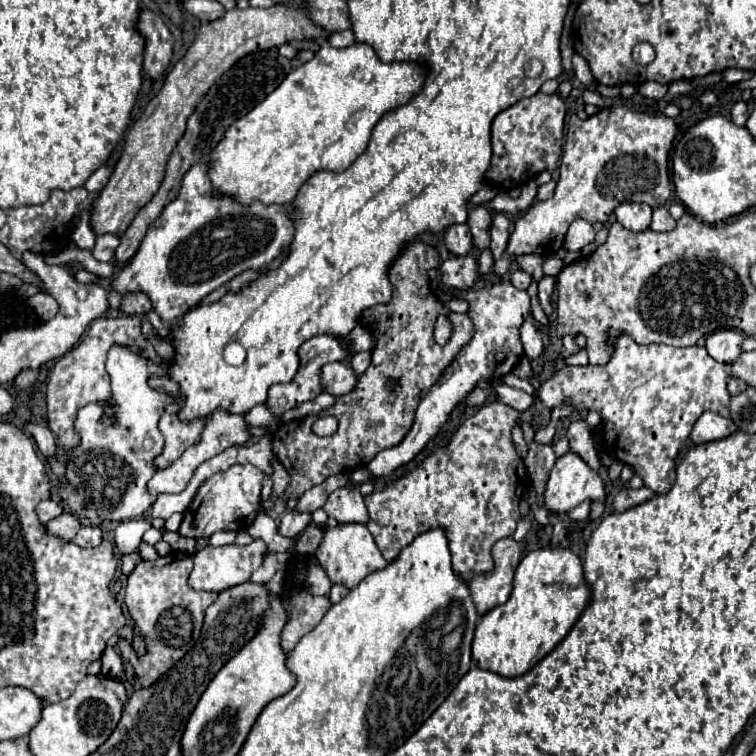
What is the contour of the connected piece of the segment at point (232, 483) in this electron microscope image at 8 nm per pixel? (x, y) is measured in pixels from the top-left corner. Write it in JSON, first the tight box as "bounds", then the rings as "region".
{"bounds":[179,463,263,539],"region":[[[251,463],[233,465],[223,473],[215,473],[199,487],[189,509],[183,513],[179,533],[183,537],[195,539],[195,537],[211,537],[217,531],[235,531],[235,533],[245,531],[253,523],[261,507],[261,485],[263,485],[263,471],[255,469],[255,465]]]}

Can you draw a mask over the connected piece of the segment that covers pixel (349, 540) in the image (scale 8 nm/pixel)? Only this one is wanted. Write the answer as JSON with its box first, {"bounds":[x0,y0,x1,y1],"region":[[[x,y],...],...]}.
{"bounds":[323,523,387,589],"region":[[[357,523],[337,525],[325,531],[323,541],[325,541],[325,571],[333,583],[341,583],[347,589],[359,585],[359,581],[365,579],[369,573],[387,567],[387,561],[383,559],[379,547],[373,541],[373,535],[365,525],[357,525]]]}

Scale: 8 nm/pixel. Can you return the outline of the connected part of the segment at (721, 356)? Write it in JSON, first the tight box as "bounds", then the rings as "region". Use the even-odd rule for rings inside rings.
{"bounds":[707,329,743,363],"region":[[[723,329],[715,331],[707,337],[707,351],[715,361],[731,363],[741,355],[743,333],[737,329]]]}

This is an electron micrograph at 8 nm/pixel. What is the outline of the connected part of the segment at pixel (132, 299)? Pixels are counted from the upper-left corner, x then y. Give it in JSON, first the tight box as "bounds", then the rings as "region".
{"bounds":[121,293,151,315],"region":[[[129,293],[123,297],[121,311],[127,315],[147,315],[151,311],[151,301],[143,293]]]}

